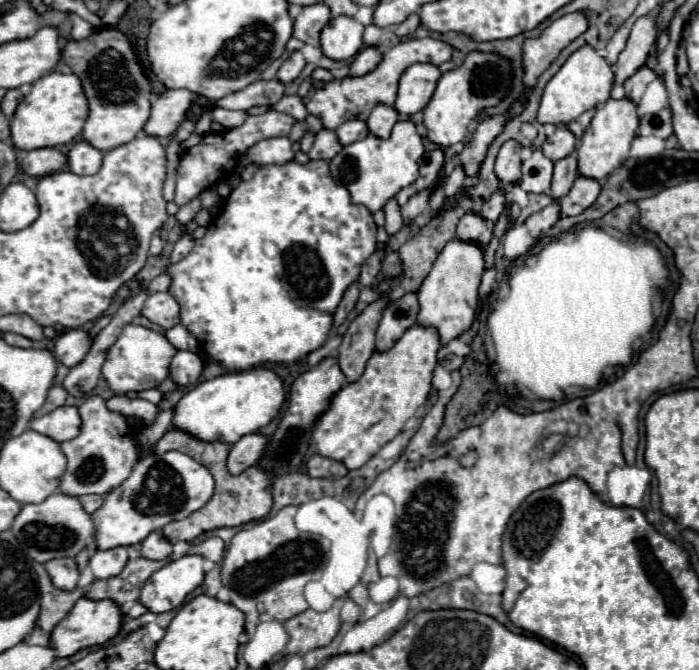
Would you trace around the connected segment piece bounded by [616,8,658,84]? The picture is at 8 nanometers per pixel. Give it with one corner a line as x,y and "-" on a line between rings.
658,8
636,20
636,24
630,32
626,50
618,58
618,72
616,72
616,82
618,84
624,84
624,80
630,78
630,74
634,74
646,62
648,52
658,38
656,14
658,14

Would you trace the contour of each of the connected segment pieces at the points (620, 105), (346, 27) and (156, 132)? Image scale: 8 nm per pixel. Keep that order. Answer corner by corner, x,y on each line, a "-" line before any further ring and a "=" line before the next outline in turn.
628,98
622,100
608,100
604,106
596,108
590,128
582,136
582,146
576,150
578,154
578,174
594,180
602,180
610,176
626,158
630,150
630,142
634,140
638,130
636,118
636,104
=
338,16
324,26
320,34
320,48
324,56
332,60
350,60
364,46
362,34
364,26
360,22
350,16
=
164,90
152,102
152,114
144,126
150,136
172,136
184,122
198,96
190,90

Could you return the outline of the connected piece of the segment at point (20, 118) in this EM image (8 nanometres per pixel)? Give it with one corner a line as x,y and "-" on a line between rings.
50,72
32,84
30,94
20,102
10,124
12,142
20,150
62,146
72,142
84,128
88,118
88,100
82,90
82,80
76,74

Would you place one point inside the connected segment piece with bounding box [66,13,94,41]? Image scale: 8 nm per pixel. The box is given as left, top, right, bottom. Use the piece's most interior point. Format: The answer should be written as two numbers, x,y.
81,29

